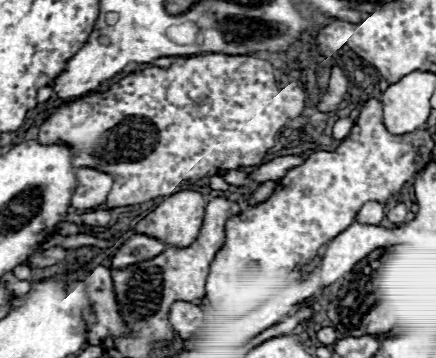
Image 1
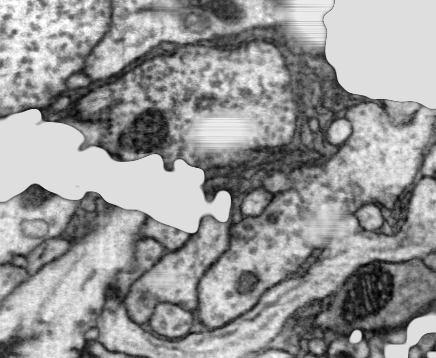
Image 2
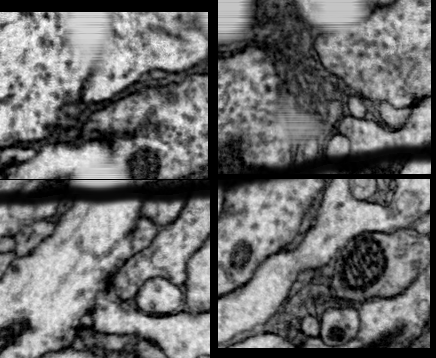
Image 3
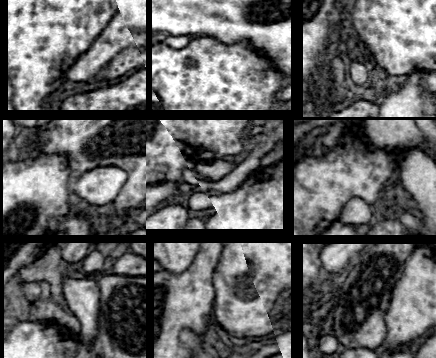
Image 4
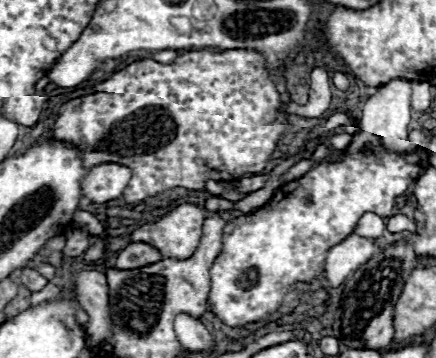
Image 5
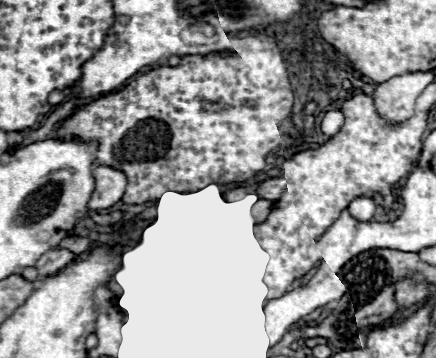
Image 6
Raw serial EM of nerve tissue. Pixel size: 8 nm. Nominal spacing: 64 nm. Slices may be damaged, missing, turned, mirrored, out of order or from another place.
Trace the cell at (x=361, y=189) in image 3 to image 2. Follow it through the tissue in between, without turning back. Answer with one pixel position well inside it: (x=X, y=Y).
(x=370, y=216)

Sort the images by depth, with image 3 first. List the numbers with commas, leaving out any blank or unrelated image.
3, 2, 6, 1, 5, 4

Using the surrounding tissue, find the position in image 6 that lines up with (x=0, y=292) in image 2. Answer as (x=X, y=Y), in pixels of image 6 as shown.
(x=4, y=301)

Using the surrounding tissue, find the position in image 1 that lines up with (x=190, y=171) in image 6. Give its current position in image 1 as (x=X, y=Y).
(x=177, y=170)

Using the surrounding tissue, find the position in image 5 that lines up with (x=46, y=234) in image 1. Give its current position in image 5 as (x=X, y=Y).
(x=65, y=227)

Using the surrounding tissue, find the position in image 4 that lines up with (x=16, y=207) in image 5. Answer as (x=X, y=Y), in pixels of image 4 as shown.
(x=13, y=209)

